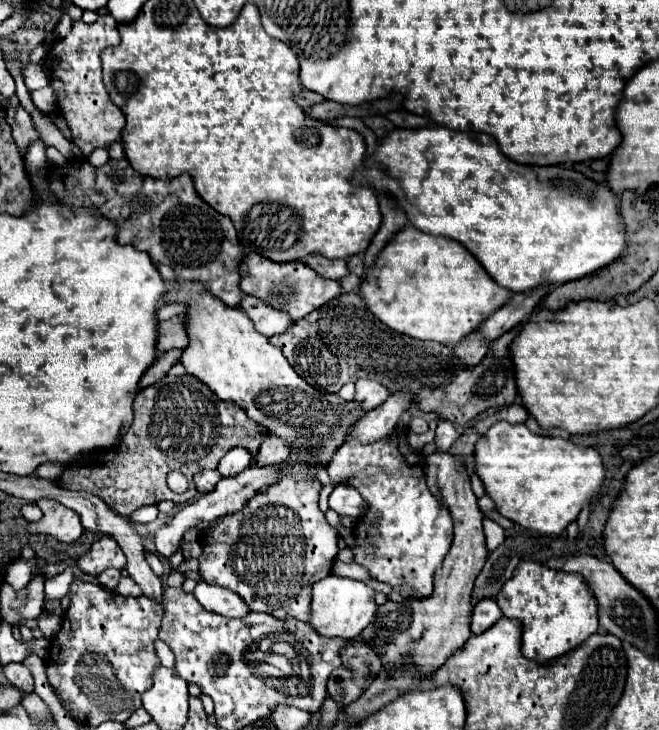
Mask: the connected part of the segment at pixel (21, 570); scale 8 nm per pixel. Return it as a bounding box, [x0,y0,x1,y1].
[5,560,39,590]

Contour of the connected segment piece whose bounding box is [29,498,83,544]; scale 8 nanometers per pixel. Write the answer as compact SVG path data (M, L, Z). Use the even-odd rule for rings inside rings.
M41 498L35 504L43 510L43 518L39 522L33 522L29 526L29 532L51 534L53 538L67 542L67 544L75 542L83 534L81 520L73 510L65 508L63 504L57 504L55 500L49 500L49 498Z

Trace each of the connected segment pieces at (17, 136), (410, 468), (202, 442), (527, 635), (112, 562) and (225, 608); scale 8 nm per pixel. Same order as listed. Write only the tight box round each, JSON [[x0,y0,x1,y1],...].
[[7,106,39,156],[327,422,453,598],[59,364,267,516],[497,562,599,662],[79,538,125,574],[193,582,249,618]]

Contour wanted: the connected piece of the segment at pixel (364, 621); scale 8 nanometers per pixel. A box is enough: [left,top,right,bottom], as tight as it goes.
[311,576,377,640]

